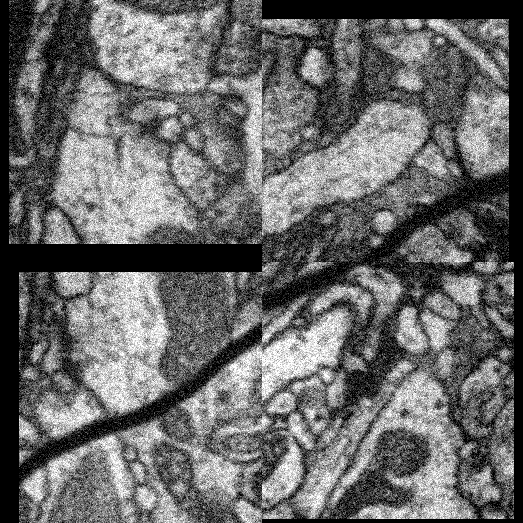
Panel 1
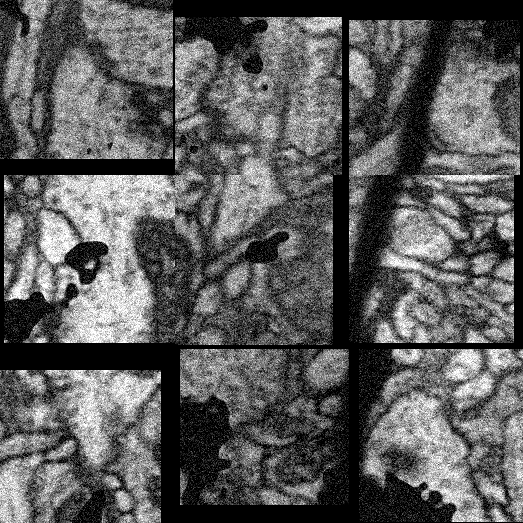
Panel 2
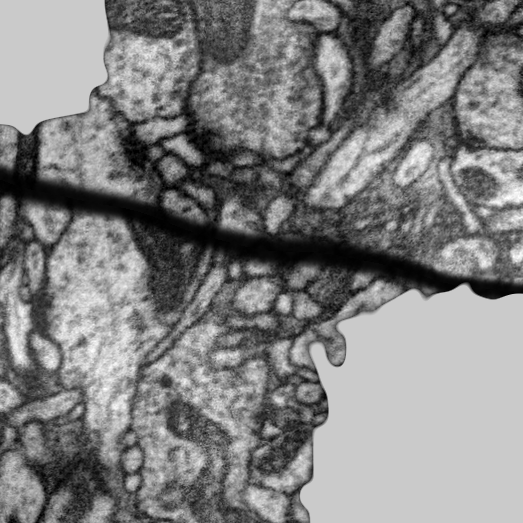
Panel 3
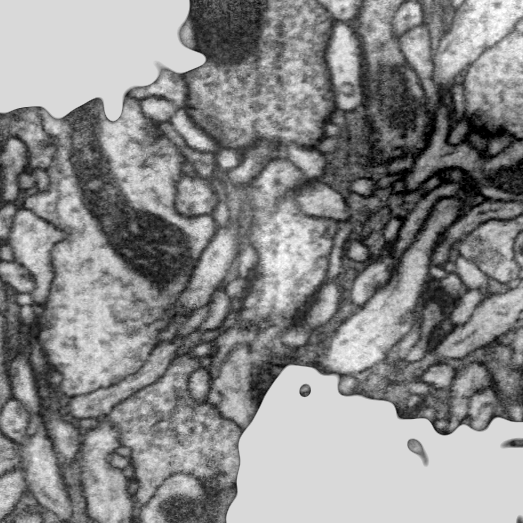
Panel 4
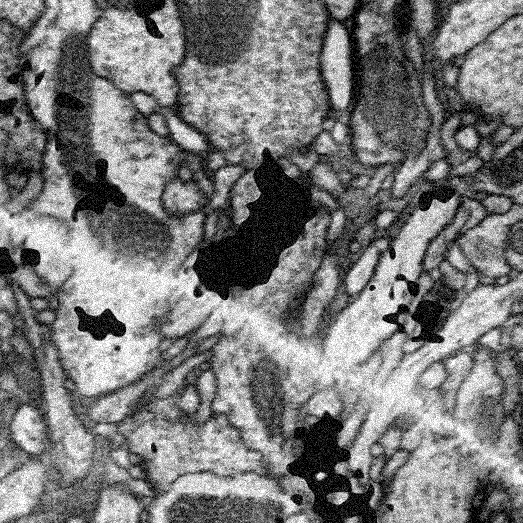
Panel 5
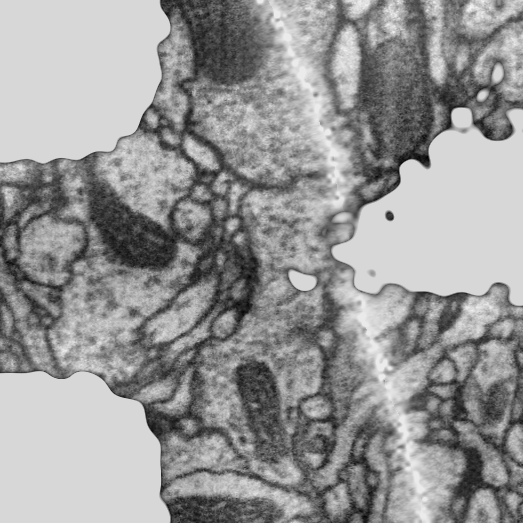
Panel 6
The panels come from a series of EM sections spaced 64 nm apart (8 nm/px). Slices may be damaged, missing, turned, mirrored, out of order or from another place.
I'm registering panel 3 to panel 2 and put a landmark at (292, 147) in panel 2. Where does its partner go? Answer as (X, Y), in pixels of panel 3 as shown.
(267, 151)

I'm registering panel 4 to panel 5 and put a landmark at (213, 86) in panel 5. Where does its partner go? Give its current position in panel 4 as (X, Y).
(222, 91)

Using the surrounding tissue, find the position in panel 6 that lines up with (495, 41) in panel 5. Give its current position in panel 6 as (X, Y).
(502, 38)

